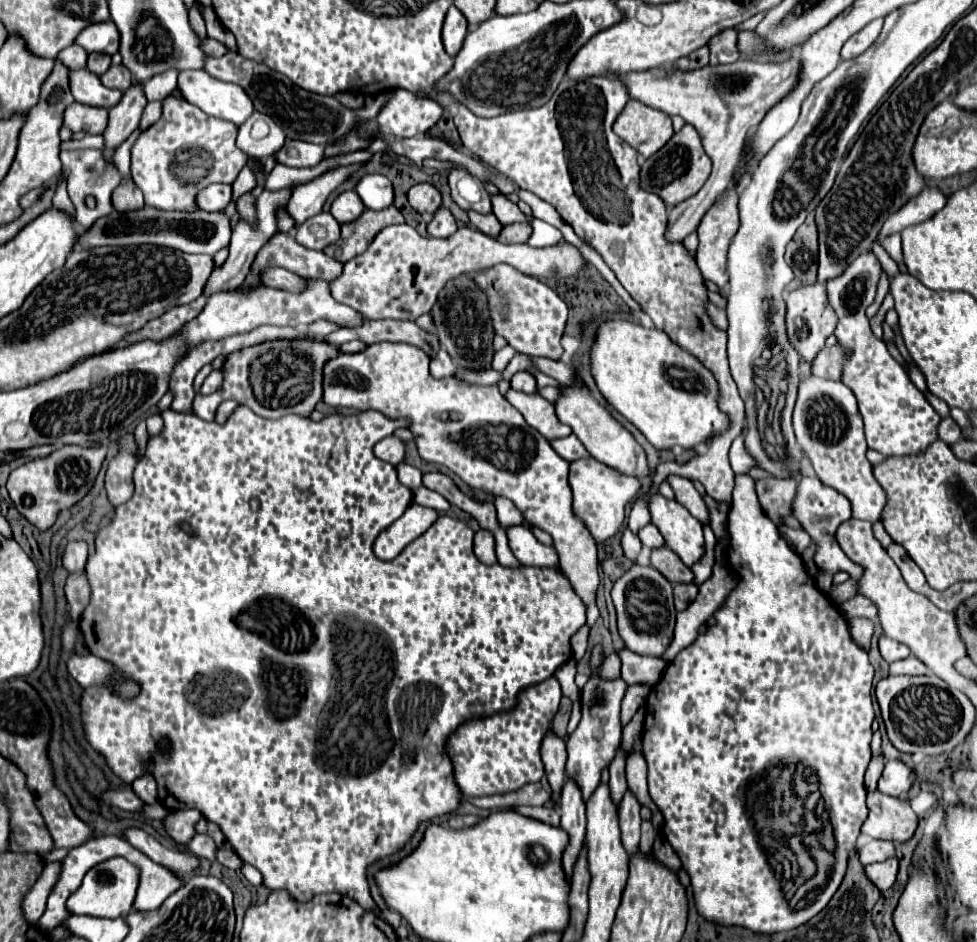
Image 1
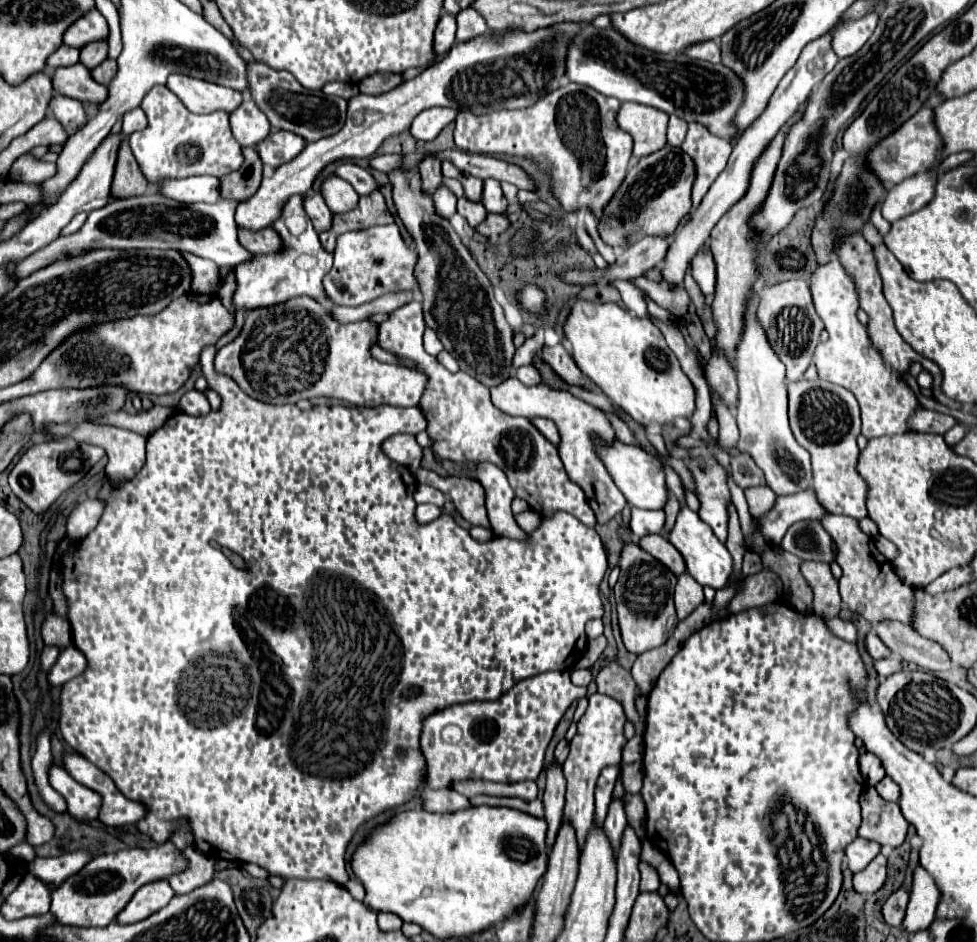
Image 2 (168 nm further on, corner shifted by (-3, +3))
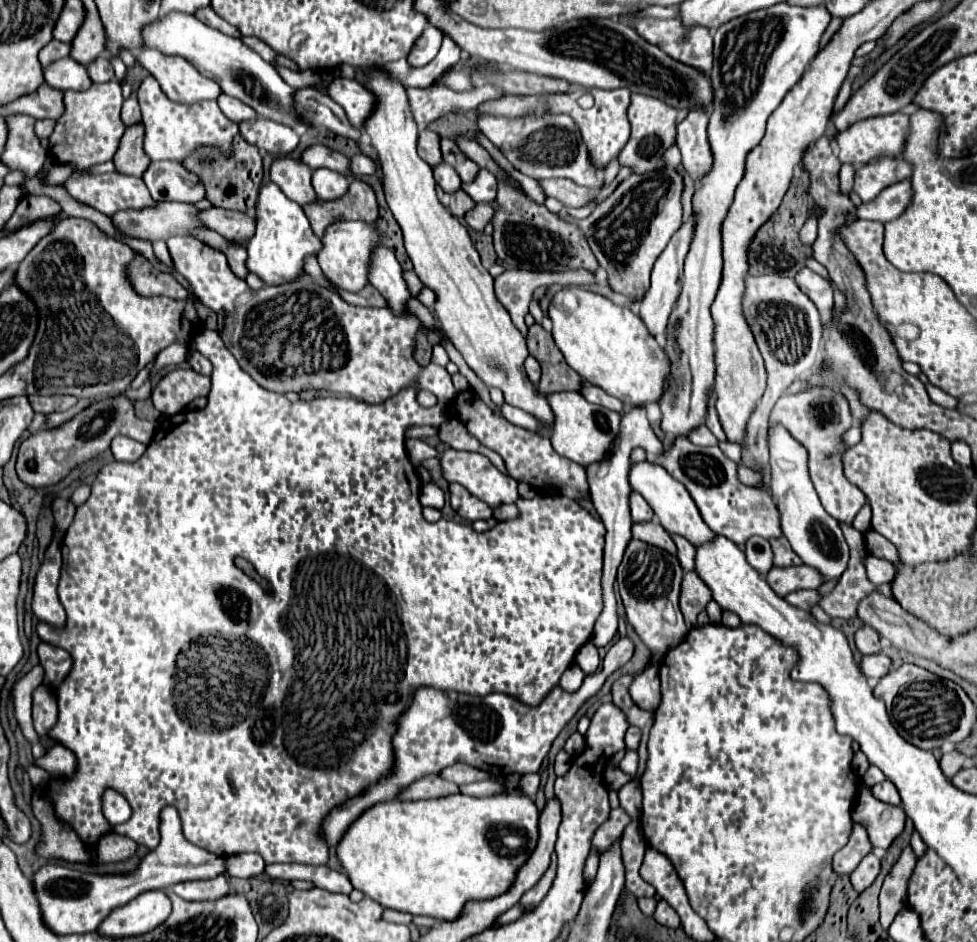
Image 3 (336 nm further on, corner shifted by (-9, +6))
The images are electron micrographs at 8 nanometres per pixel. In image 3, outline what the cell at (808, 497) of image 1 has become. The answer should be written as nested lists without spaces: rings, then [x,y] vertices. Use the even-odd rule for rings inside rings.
[[[676,438],[666,452],[652,458],[650,462],[666,468],[680,484],[684,484],[694,498],[704,522],[716,534],[726,536],[734,544],[742,546],[750,536],[774,538],[782,534],[778,508],[774,506],[772,496],[768,492],[740,484],[736,478],[736,464],[726,458],[718,446],[702,448],[694,446],[688,438]]]

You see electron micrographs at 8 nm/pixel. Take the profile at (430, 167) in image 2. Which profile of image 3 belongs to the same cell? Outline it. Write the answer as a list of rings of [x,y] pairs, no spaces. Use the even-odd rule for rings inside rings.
[[[422,128],[418,134],[418,154],[424,162],[428,162],[430,166],[436,166],[438,162],[442,162],[442,152],[440,152],[440,136],[432,130]]]

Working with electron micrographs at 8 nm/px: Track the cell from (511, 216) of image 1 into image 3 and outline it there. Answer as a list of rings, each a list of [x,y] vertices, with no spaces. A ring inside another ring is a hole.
[[[480,168],[476,178],[472,182],[462,182],[462,190],[474,200],[474,202],[492,202],[496,194],[496,176],[488,170]]]

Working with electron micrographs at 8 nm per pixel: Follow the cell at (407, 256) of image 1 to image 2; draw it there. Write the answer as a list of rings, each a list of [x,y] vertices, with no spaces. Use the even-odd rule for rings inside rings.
[[[396,223],[364,229],[360,233],[344,233],[334,251],[334,267],[324,277],[324,287],[328,297],[336,305],[362,305],[374,301],[386,293],[412,291],[420,295],[420,283],[416,279],[418,253],[414,245],[402,239],[400,227]]]

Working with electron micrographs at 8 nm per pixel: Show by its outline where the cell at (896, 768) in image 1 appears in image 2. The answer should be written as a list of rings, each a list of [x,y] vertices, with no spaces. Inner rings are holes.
[[[886,775],[882,781],[878,781],[876,791],[880,793],[880,797],[884,797],[886,801],[898,801],[900,799],[900,787]]]

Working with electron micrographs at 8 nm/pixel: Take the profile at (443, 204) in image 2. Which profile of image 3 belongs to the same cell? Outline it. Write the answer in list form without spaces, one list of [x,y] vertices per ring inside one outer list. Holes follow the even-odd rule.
[[[440,162],[436,166],[432,166],[432,172],[434,172],[434,180],[436,184],[446,192],[446,194],[452,194],[452,190],[458,190],[462,180],[458,178],[458,172],[446,164],[446,162]]]

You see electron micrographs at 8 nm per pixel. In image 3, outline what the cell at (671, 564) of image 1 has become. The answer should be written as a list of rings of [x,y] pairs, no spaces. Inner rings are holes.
[[[650,520],[650,522],[634,522],[632,524],[632,536],[636,540],[654,544],[654,546],[670,552],[670,554],[676,554],[676,544],[674,544],[672,536],[654,520]]]

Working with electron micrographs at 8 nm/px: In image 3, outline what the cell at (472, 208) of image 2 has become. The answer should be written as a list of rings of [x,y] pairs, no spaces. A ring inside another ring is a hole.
[[[456,190],[454,194],[450,194],[450,204],[448,204],[448,210],[452,216],[456,218],[462,218],[470,208],[474,206],[474,200],[464,192],[464,190]]]

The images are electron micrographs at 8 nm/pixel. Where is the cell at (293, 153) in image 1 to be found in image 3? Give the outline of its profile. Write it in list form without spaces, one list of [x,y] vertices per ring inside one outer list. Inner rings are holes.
[[[264,118],[238,122],[238,128],[240,128],[240,136],[246,142],[258,146],[262,152],[268,152],[272,156],[286,156],[300,142],[294,130],[290,130],[288,126],[280,126],[278,122],[272,122],[272,120],[264,120]]]

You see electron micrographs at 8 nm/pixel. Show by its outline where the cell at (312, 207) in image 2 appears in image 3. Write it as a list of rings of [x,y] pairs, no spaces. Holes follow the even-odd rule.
[[[290,156],[274,158],[270,164],[270,180],[278,184],[278,188],[298,204],[314,202],[316,198],[310,186],[310,176],[312,170],[304,162]]]

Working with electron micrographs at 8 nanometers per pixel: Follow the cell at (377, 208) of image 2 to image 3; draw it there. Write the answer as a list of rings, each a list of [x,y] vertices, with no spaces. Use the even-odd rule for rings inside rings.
[[[350,180],[348,192],[336,200],[314,200],[304,204],[304,214],[310,220],[312,232],[322,236],[322,230],[330,222],[338,220],[362,220],[372,224],[378,218],[378,204],[372,188],[362,180]]]

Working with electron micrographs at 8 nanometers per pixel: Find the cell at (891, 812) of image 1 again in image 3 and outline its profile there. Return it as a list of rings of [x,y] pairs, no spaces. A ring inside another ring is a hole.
[[[870,788],[862,790],[852,806],[852,820],[862,822],[868,830],[870,844],[874,848],[888,848],[892,840],[904,830],[904,812],[898,806],[886,806],[872,798]]]

